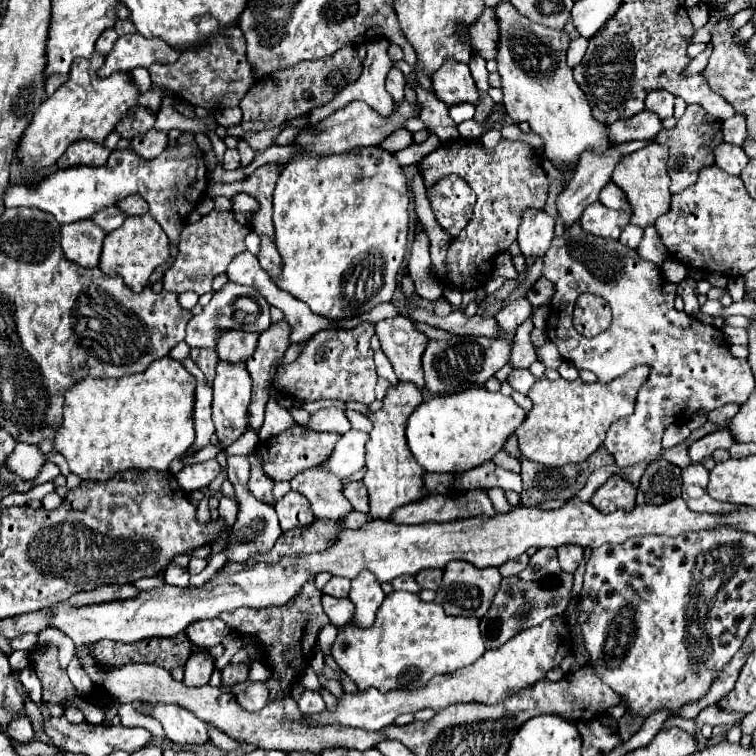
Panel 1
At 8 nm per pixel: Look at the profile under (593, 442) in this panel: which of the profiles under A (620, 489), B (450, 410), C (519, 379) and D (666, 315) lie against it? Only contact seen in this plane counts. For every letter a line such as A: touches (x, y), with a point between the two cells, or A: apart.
A: apart
B: touches (520, 424)
C: touches (530, 387)
D: touches (635, 398)

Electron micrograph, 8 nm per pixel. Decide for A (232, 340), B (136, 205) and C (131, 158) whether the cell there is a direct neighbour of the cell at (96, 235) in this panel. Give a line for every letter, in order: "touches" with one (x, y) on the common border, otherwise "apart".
A: apart
B: apart
C: touches (75, 221)

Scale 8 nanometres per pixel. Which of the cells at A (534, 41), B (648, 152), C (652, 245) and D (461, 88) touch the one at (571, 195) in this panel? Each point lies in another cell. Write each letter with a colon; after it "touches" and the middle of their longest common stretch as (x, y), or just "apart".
A: touches (591, 153)
B: touches (614, 168)
C: apart
D: apart

